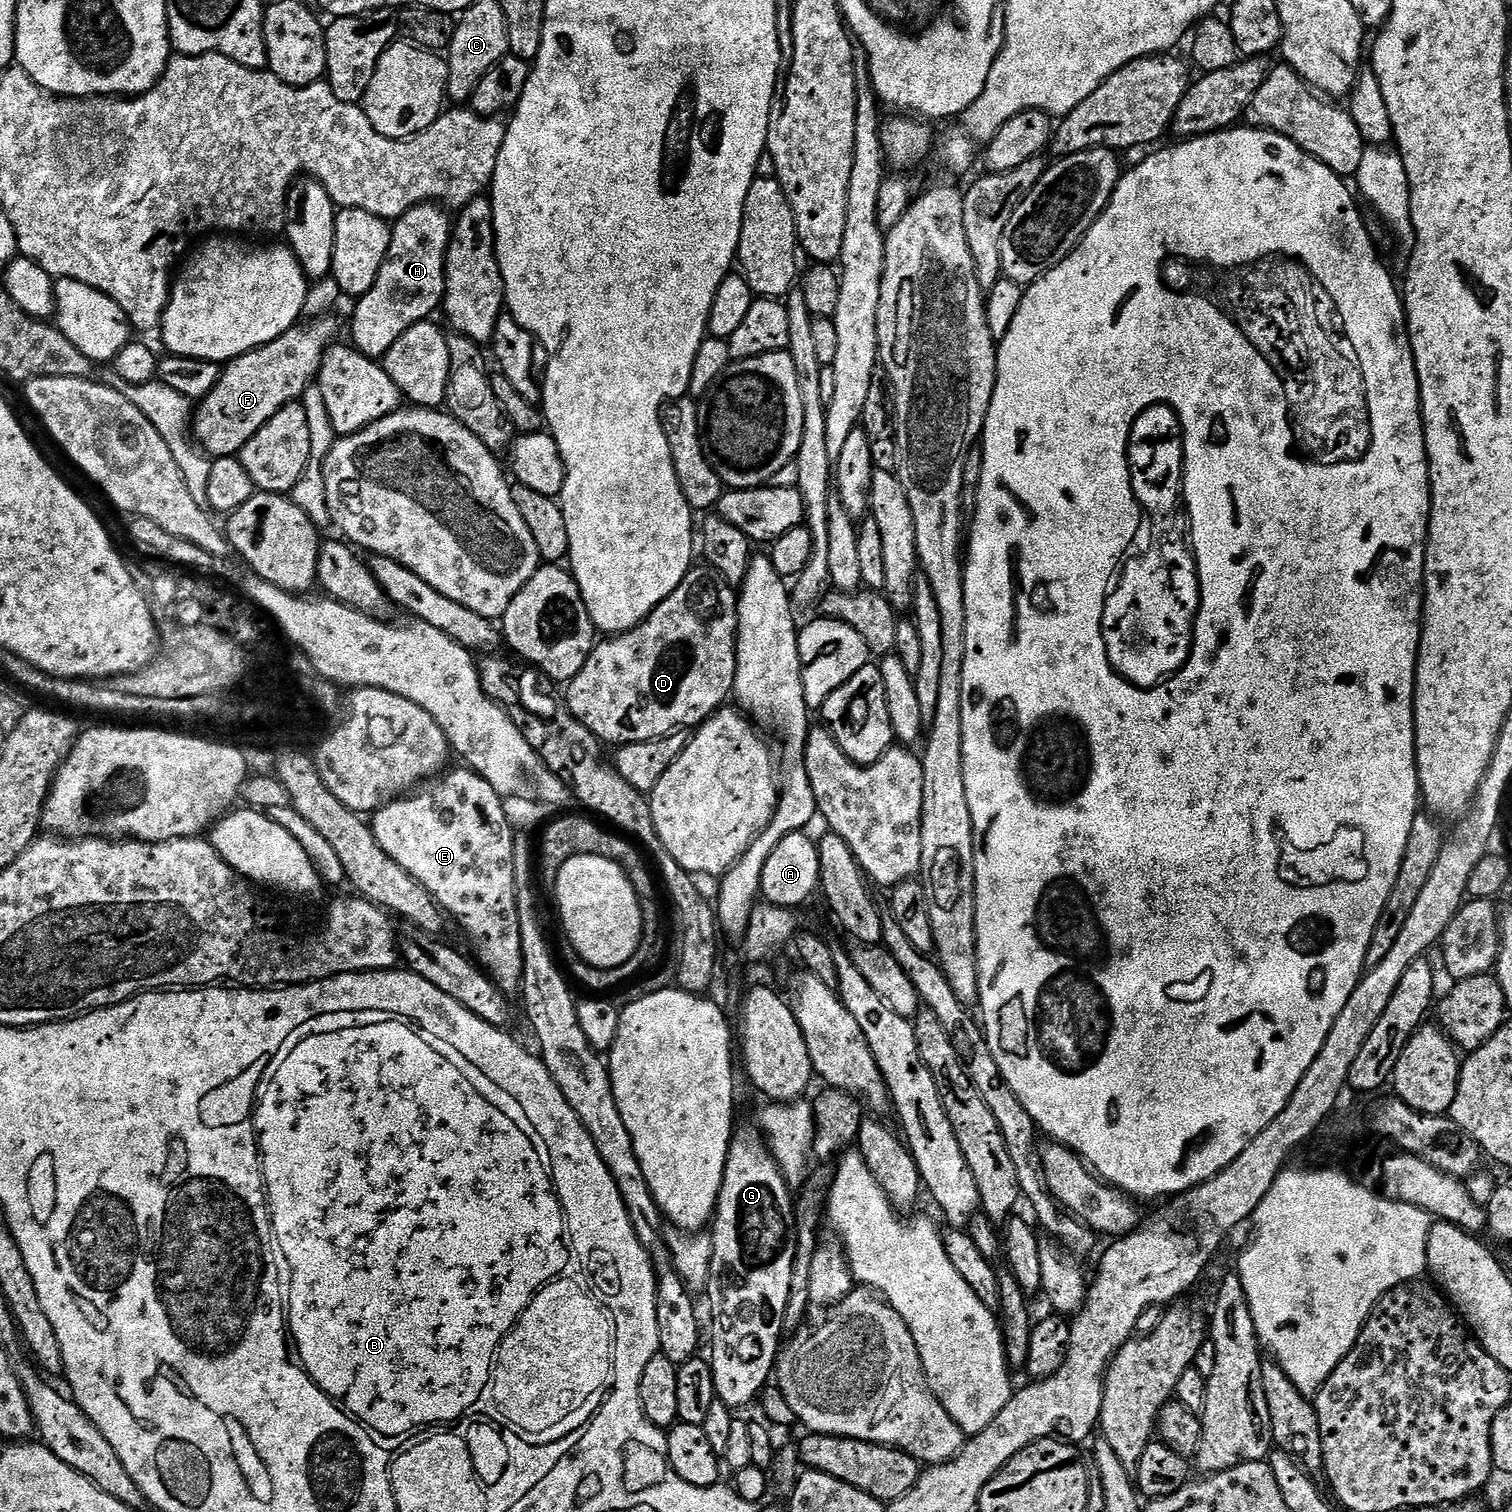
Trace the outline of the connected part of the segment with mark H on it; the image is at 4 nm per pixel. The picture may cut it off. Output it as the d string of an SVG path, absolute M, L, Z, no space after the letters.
M425 202L406 210L391 225L392 237L388 247L388 259L385 260L382 270L378 270L378 278L374 286L366 295L355 301L356 309L352 312L352 340L357 352L370 359L379 361L410 330L410 326L425 323L432 311L439 309L444 303L444 291L446 290L446 254L448 244L452 241L453 217L448 217L447 207L436 202Z

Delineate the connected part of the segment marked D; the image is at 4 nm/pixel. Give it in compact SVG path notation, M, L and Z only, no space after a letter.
M693 566L689 568L686 578L674 590L674 594L667 596L664 601L647 616L647 618L629 632L622 632L613 635L611 638L604 638L592 649L590 658L586 658L586 666L578 670L578 674L567 685L568 704L566 700L567 711L572 713L574 719L577 719L582 726L586 726L608 746L619 746L622 744L637 744L647 740L661 740L663 736L669 736L671 732L680 729L695 729L704 723L709 716L719 712L727 696L733 695L736 686L736 631L738 630L738 610L736 602L738 592L733 585L726 582L726 578L718 575L713 568L707 566Z

